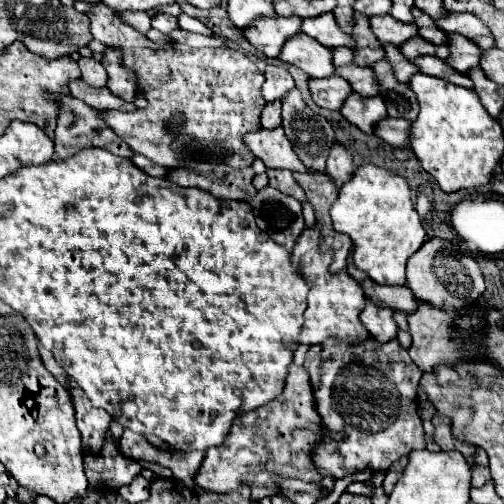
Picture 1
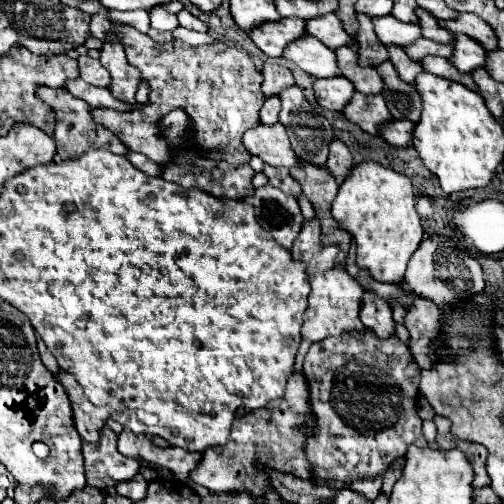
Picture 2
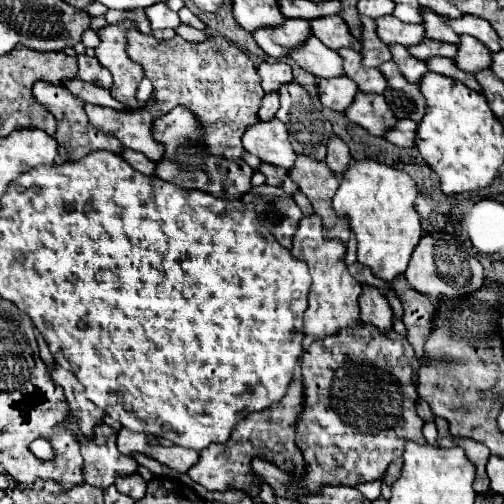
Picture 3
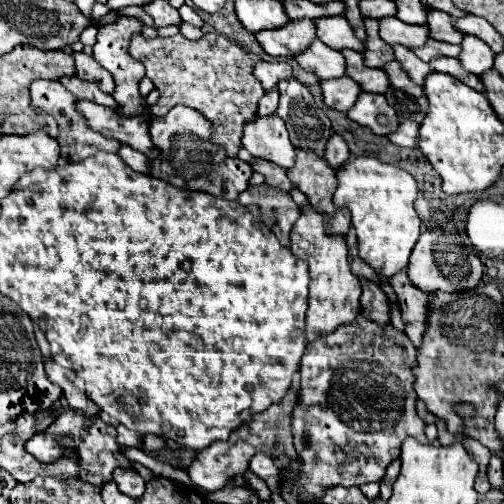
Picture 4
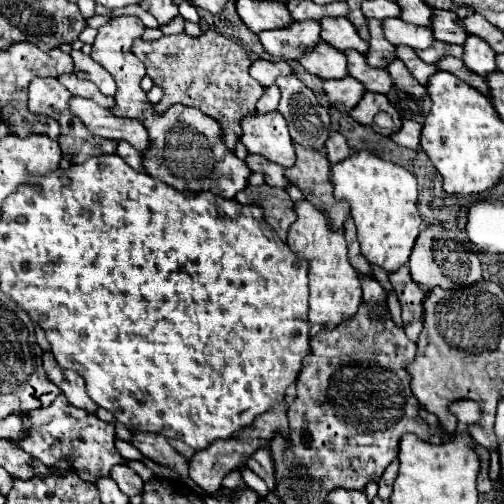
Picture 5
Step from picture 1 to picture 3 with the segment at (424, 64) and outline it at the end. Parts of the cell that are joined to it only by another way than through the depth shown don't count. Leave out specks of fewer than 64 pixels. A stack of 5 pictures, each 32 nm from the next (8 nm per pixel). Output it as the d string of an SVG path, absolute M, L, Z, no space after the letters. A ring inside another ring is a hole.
M436 56L436 58L428 60L428 68L430 68L430 72L450 76L450 78L454 78L454 80L466 84L468 88L480 92L480 84L478 84L478 80L476 80L472 74L468 74L468 72L456 68L456 60L452 60L452 58L440 58L440 56Z

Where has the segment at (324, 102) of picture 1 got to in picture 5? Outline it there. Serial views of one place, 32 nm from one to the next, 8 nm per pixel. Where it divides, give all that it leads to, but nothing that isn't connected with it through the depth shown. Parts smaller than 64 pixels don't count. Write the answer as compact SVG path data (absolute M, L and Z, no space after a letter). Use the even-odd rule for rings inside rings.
M352 76L328 80L324 82L324 90L328 94L328 102L340 112L350 112L356 106L356 102L360 102L360 98L364 96L364 84L352 80Z

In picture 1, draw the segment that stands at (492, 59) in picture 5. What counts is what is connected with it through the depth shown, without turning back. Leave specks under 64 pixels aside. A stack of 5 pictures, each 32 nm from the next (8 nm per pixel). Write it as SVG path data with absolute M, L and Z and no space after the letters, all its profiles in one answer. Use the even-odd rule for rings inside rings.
M448 34L448 46L450 46L450 56L446 58L446 62L458 72L468 72L468 68L480 64L482 50L476 48L476 44L472 44L472 40L468 40L466 36Z

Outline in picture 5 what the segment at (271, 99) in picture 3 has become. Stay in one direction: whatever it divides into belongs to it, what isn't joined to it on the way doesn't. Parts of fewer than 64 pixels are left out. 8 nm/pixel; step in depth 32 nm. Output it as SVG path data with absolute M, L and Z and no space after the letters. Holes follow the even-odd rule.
M276 84L264 88L264 94L260 96L258 104L256 104L256 110L258 112L268 112L268 110L276 110L278 108L278 102L280 102L280 90L276 88Z

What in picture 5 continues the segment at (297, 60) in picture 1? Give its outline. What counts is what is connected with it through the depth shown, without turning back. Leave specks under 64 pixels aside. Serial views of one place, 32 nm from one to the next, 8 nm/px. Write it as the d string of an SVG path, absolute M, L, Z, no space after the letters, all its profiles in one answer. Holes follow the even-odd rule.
M318 42L318 46L298 60L310 74L316 74L322 80L338 80L348 74L346 54L332 48L326 42Z

